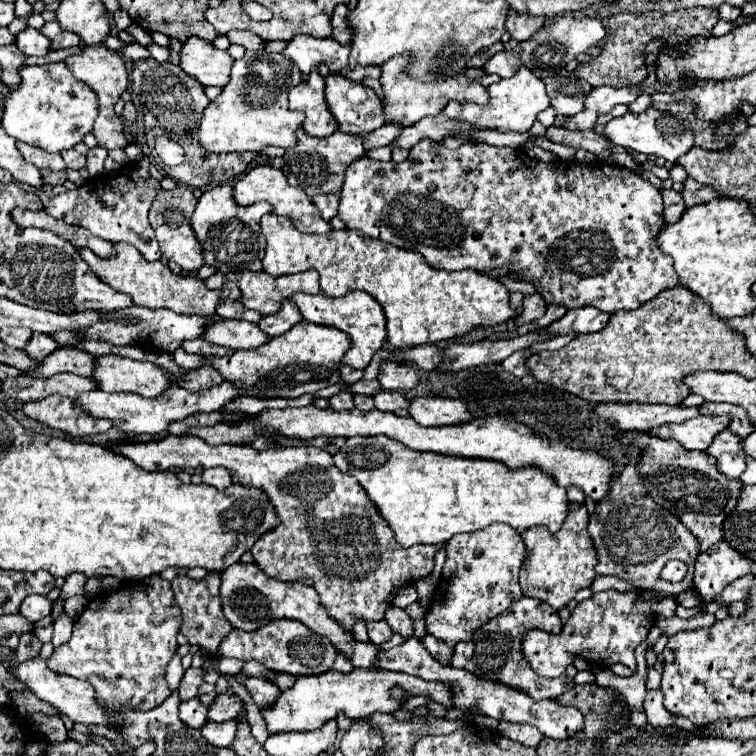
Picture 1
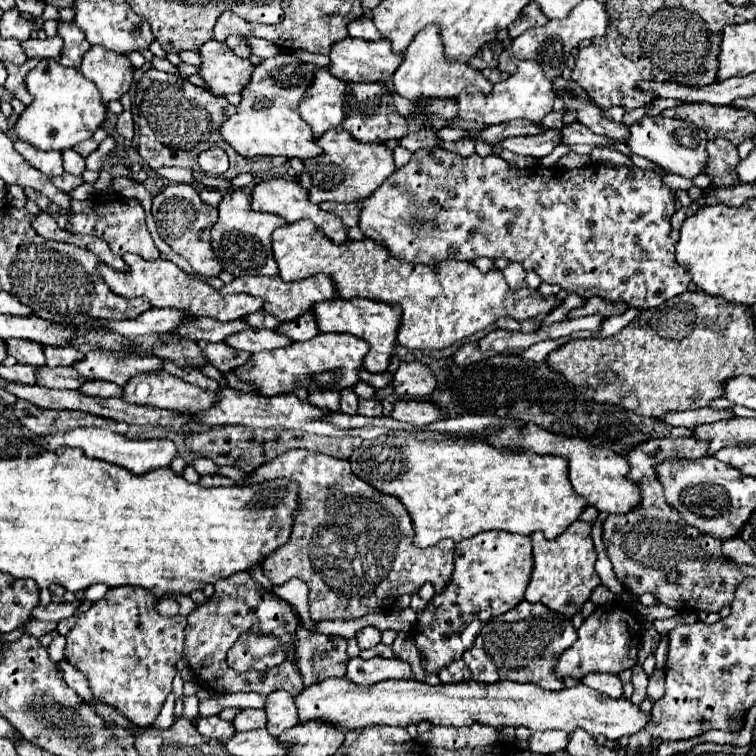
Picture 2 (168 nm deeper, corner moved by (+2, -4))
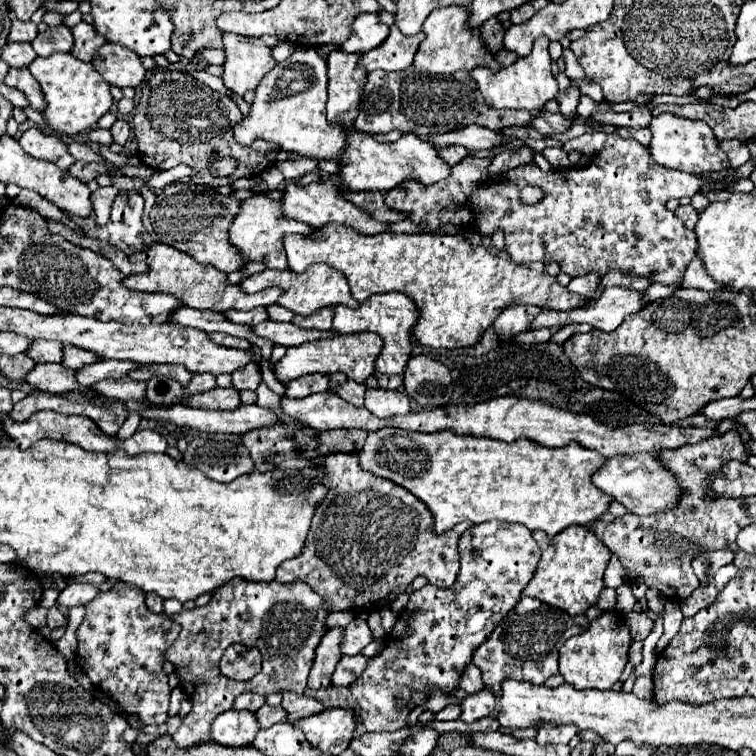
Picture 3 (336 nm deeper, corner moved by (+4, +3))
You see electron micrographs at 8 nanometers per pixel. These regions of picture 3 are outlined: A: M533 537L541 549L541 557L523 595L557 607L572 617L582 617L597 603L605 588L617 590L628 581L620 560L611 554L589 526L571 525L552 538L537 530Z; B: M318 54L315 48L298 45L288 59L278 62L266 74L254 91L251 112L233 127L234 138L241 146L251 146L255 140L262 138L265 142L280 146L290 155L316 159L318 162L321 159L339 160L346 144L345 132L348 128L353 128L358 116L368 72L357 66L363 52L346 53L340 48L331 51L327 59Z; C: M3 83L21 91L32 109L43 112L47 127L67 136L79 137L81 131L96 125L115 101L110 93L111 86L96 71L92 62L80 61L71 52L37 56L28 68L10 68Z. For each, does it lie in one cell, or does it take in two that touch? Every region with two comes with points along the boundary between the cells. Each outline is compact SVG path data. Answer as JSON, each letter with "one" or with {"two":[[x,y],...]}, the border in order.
{"A":{"two":[[611,554],[603,572],[603,583],[606,587]]},"B":{"two":[[327,59],[327,99],[324,103],[326,117],[329,122],[336,122],[347,128]]},"C":{"two":[[26,68],[40,86],[44,97],[44,111]]}}

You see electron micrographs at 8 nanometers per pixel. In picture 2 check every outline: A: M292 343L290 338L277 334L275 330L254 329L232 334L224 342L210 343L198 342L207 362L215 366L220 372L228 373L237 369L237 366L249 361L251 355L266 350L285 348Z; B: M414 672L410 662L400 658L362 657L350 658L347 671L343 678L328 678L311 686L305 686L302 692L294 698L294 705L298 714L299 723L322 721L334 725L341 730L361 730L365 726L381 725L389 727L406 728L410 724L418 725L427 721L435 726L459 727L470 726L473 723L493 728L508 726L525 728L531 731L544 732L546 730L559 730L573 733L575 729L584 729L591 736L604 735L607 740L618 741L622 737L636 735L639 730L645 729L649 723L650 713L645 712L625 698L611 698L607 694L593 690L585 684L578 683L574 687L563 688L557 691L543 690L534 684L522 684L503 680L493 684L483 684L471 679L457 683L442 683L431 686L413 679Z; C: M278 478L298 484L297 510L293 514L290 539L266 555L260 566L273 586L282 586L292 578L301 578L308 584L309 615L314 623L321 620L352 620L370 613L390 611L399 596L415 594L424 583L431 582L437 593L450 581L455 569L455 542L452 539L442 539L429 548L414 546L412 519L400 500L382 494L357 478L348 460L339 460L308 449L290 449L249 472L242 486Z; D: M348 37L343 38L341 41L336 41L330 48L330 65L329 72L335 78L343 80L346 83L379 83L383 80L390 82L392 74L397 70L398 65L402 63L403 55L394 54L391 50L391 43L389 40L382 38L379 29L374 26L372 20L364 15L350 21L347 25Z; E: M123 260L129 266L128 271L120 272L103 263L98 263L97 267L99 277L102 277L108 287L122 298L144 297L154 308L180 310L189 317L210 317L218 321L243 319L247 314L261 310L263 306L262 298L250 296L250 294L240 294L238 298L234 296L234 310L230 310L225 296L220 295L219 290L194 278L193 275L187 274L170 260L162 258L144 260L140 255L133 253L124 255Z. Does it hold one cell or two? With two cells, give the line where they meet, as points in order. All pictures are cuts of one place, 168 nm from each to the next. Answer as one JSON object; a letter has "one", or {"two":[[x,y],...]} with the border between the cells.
{"A":{"two":[[223,342],[237,349],[251,354]]},"B":{"two":[[344,677],[359,685],[369,685],[382,679],[412,679]]},"C":"one","D":{"two":[[348,37],[359,37],[367,41],[381,39]]},"E":"one"}

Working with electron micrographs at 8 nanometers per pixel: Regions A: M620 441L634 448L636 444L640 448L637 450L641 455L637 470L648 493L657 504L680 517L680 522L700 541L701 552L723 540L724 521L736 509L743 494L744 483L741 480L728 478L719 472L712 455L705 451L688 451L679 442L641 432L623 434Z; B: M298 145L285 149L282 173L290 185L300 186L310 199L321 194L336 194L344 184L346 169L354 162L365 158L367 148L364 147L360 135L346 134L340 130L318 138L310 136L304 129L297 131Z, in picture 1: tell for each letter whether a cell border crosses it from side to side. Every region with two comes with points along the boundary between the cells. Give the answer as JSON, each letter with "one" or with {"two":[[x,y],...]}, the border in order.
{"A":"one","B":"one"}

